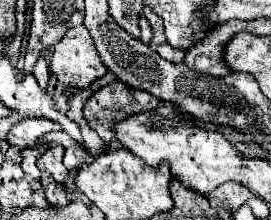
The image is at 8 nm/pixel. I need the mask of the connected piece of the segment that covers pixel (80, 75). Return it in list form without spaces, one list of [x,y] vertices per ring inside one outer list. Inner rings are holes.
[[[78,26],[74,28],[74,32],[70,32],[66,36],[66,40],[62,40],[62,44],[54,46],[54,54],[52,54],[52,60],[50,60],[50,68],[54,72],[54,82],[56,82],[56,88],[54,84],[50,82],[48,86],[48,92],[52,94],[54,92],[54,98],[56,98],[56,104],[58,104],[58,110],[60,112],[68,112],[68,96],[66,92],[78,88],[78,90],[84,90],[88,88],[92,82],[96,82],[98,78],[102,78],[106,74],[106,68],[102,68],[102,62],[98,60],[98,52],[94,52],[94,44],[90,44],[90,34],[86,32],[86,28]]]

